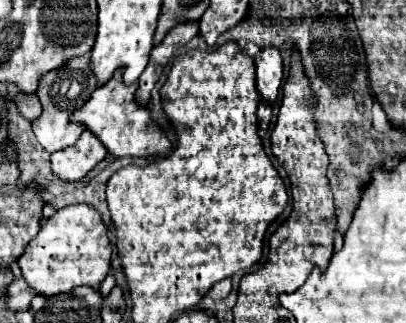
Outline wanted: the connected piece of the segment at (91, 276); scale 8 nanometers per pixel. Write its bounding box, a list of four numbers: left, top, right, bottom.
[19,204,113,296]

